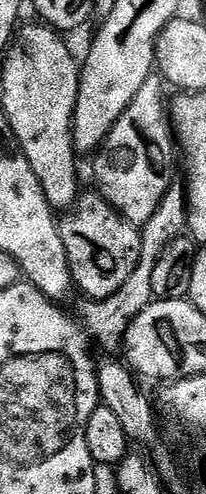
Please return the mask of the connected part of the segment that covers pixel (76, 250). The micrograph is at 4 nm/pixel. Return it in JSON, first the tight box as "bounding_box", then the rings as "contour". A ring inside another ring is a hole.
{"bounding_box":[57,195,141,301],"contour":[[[78,195],[76,204],[60,217],[57,229],[63,238],[74,285],[86,292],[90,301],[105,300],[127,282],[141,254],[138,225],[127,222],[100,196]]]}

